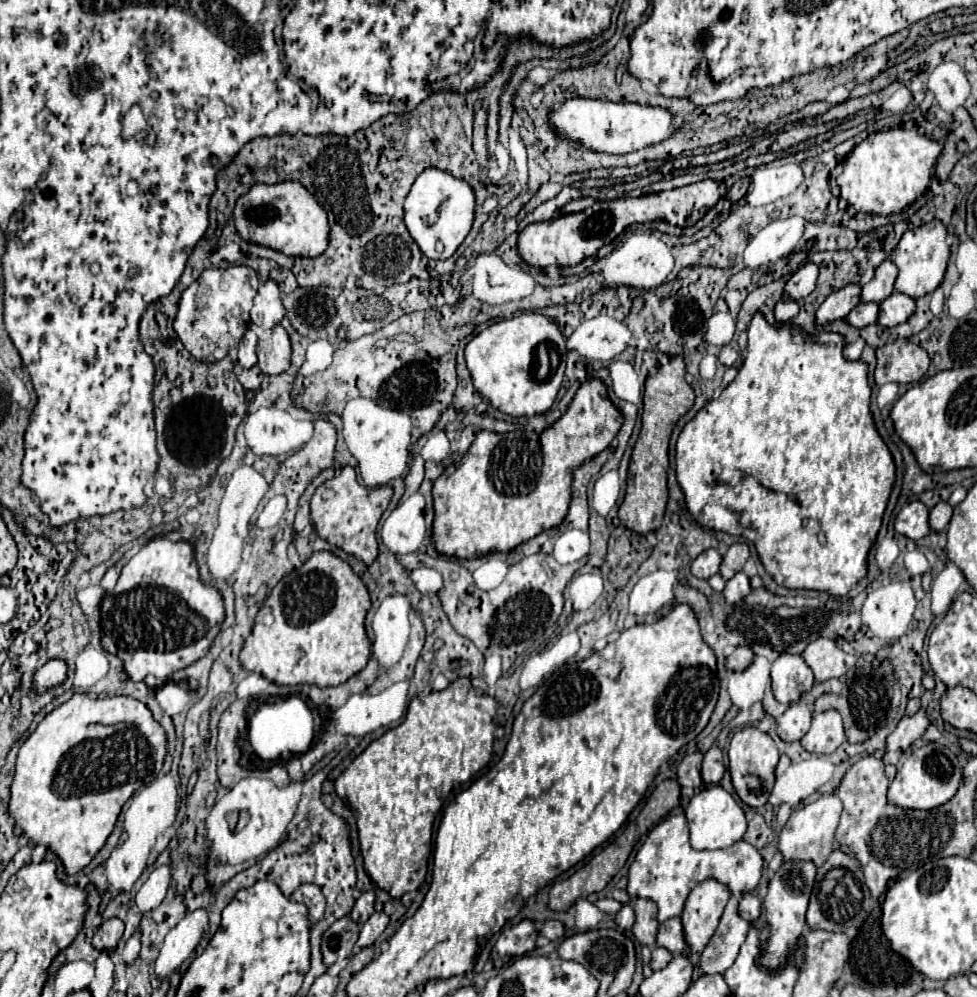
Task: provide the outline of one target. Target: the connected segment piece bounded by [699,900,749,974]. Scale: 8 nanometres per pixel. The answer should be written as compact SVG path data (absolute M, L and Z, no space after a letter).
M729 900L719 918L715 934L701 952L699 970L703 974L723 974L735 962L739 946L745 942L747 930L749 924L741 916L737 916L735 900Z

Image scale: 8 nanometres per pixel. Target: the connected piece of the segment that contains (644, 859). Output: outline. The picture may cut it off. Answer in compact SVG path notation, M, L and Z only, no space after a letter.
M683 812L669 814L663 822L659 822L645 838L641 848L635 854L635 860L629 868L629 896L639 898L651 898L659 906L659 922L665 922L669 918L681 916L683 902L687 900L689 892L703 880L715 878L725 884L730 893L737 898L745 892L751 892L759 878L761 878L763 858L757 852L755 846L751 846L745 840L735 842L729 848L723 850L703 850L697 852L689 844L689 828Z

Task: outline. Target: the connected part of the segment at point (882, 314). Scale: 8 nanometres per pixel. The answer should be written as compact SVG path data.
M893 292L889 298L885 298L879 304L877 324L885 326L885 328L897 326L897 324L905 322L913 312L915 312L915 300L901 292Z

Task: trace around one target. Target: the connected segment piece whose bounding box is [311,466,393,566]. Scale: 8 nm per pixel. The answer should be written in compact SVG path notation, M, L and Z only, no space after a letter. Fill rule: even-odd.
M345 466L341 468L335 478L321 484L313 498L311 498L311 520L315 524L317 534L331 542L333 546L339 546L343 552L353 554L355 558L363 560L367 566L373 564L377 558L377 522L381 514L385 512L389 500L393 496L393 488L379 486L379 488L367 488L357 482L355 468Z

